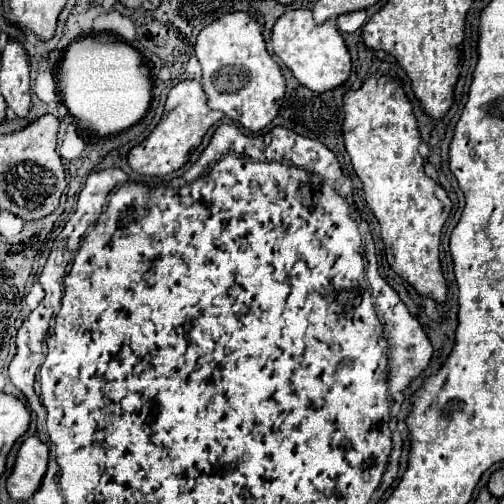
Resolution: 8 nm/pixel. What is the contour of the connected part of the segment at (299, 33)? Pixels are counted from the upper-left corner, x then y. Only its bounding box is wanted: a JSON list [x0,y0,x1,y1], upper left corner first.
[271,10,351,92]

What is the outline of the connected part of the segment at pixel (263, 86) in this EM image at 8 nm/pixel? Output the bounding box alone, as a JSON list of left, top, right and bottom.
[195,12,285,132]

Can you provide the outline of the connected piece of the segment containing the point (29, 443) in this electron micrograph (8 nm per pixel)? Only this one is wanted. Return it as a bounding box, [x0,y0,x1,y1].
[7,436,47,502]

